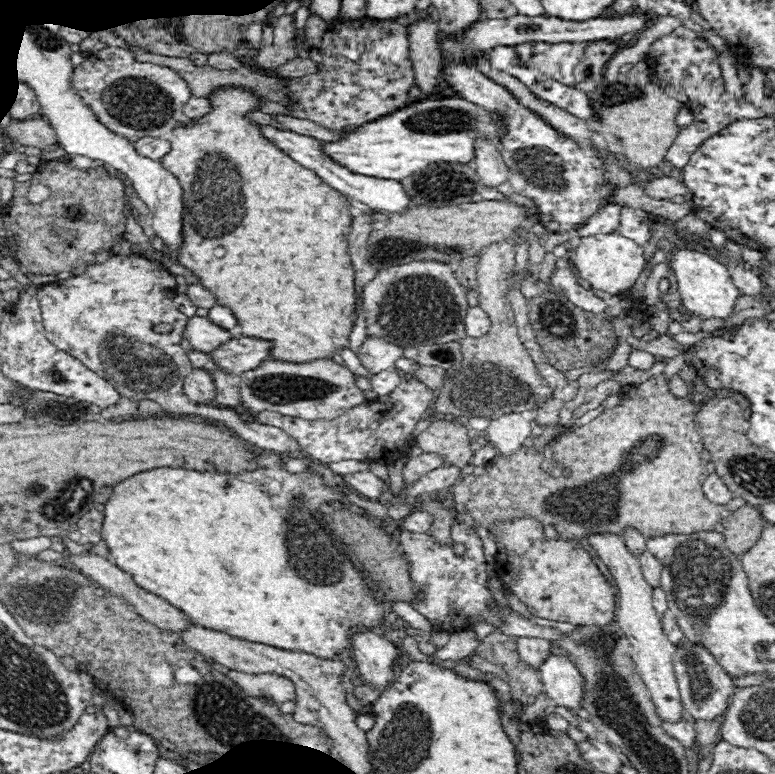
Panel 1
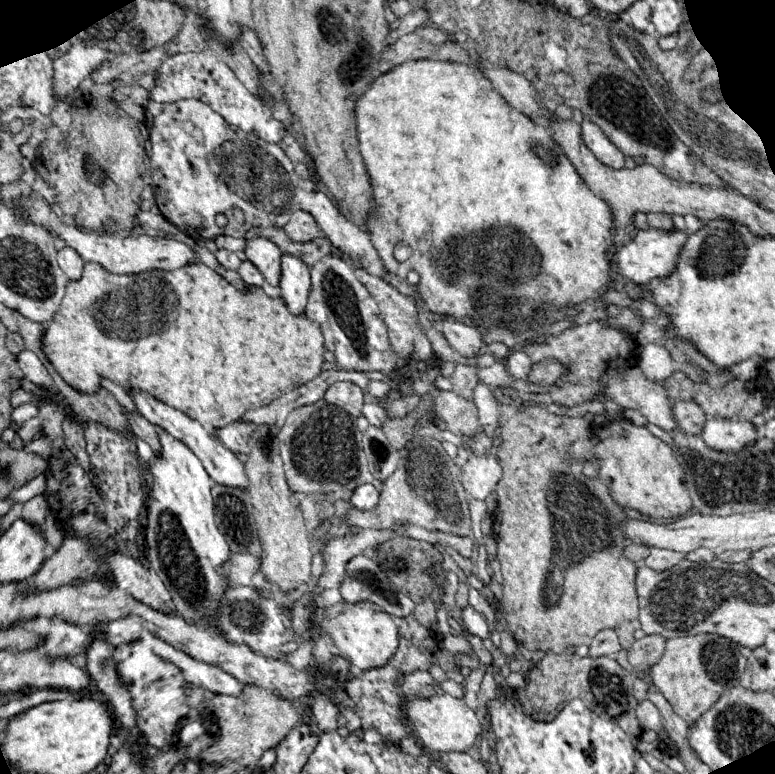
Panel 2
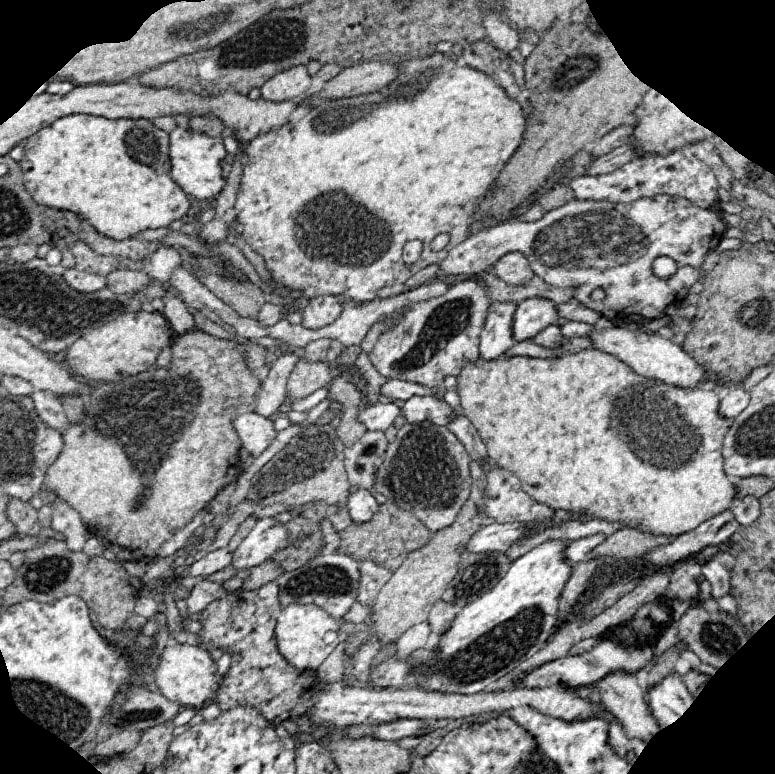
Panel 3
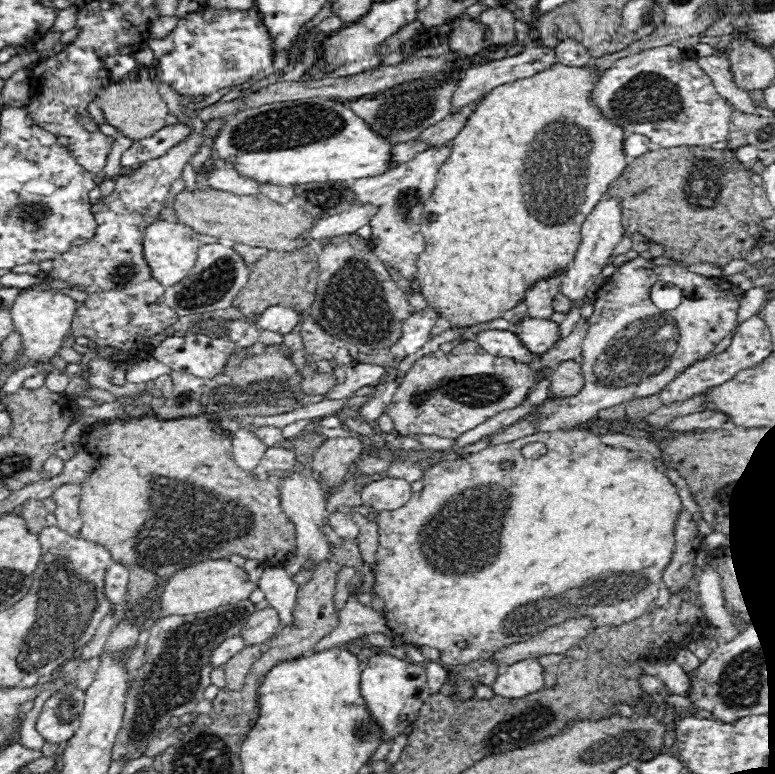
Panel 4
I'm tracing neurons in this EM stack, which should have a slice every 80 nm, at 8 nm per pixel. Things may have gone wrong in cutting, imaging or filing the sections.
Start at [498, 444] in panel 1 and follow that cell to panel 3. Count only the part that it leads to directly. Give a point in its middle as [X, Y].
[257, 430]

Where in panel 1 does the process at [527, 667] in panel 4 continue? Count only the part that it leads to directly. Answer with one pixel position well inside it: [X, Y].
[275, 687]

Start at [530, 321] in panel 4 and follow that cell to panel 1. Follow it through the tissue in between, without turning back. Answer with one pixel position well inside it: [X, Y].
[204, 337]

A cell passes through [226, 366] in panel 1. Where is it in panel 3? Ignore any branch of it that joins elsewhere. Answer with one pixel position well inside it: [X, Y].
[497, 336]

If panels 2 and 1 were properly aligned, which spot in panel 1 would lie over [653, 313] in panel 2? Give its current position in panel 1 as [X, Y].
[429, 649]

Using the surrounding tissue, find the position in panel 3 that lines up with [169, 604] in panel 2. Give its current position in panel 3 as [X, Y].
[498, 681]

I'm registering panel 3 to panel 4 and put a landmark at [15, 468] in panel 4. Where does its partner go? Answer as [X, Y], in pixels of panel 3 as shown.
[50, 571]

